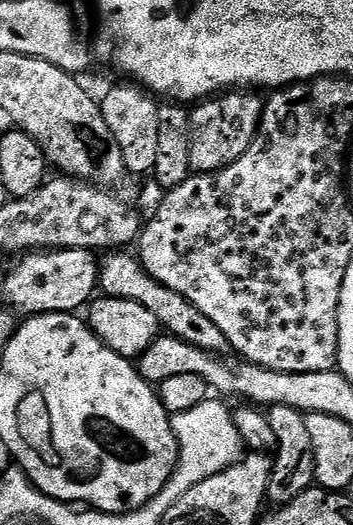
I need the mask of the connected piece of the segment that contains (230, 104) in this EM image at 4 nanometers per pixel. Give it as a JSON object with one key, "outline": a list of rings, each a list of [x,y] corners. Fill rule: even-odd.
{"outline":[[[225,92],[206,98],[192,107],[189,119],[193,125],[191,136],[191,171],[193,174],[213,174],[227,168],[247,152],[261,126],[263,102],[253,92]]]}

